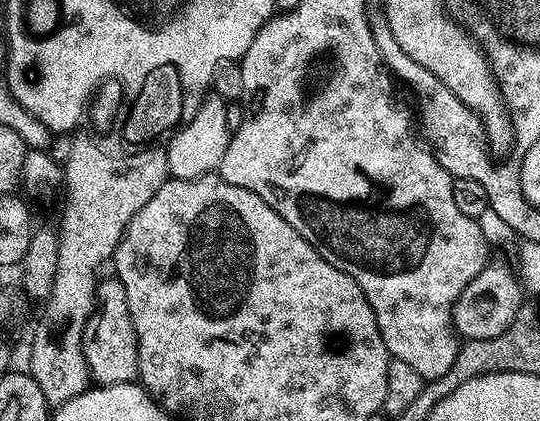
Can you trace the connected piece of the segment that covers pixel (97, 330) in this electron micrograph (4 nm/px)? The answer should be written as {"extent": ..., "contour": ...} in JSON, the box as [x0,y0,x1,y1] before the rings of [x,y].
{"extent":[83,278,139,385],"contour":[[[117,278],[100,279],[95,286],[95,308],[83,331],[83,353],[92,381],[96,385],[129,384],[139,374],[139,336],[133,330],[129,298]]]}

